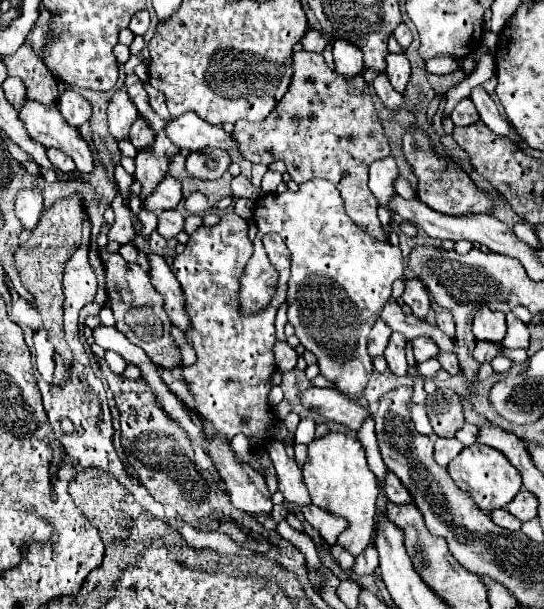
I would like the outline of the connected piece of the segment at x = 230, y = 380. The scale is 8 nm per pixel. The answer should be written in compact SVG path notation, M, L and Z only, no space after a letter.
M224 214L216 226L200 226L186 244L186 250L174 258L172 270L186 294L186 312L192 320L192 346L198 362L190 368L182 366L182 374L198 402L198 412L212 422L214 430L226 436L244 432L250 436L254 450L266 446L272 422L276 420L266 404L270 392L270 376L274 374L272 346L276 342L274 316L286 298L286 282L290 272L288 248L278 234L275 241L275 261L278 284L268 306L260 312L244 314L240 308L240 278L250 260L252 242L248 240L248 224L238 214Z

